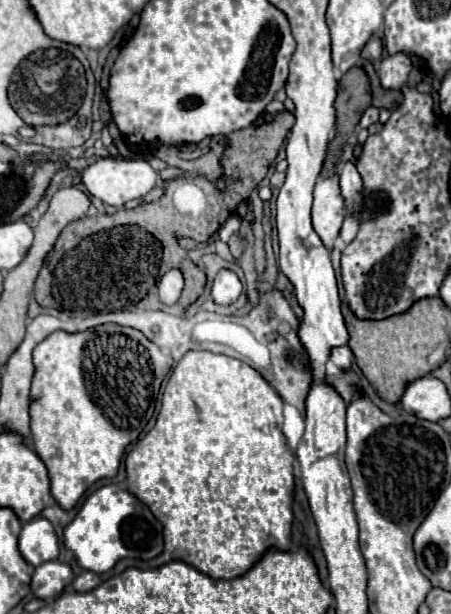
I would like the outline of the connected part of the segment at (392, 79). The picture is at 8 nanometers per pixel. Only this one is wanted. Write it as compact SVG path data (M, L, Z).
M395 53L381 61L379 79L385 89L401 89L407 83L411 71L411 59L407 53Z

